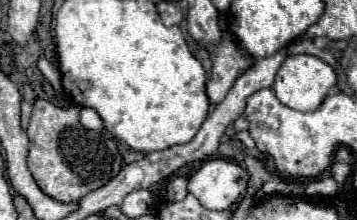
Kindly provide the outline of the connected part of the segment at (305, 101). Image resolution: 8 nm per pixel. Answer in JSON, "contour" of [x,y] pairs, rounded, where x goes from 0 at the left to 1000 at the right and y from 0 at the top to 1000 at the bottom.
{"contour":[[[821,250],[787,286],[770,377],[765,377],[765,414],[770,414],[776,450],[815,495],[882,505],[916,441],[922,405],[938,386],[944,386],[944,341],[922,286],[910,286],[877,250]]]}

